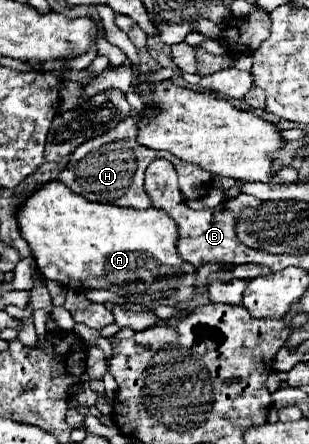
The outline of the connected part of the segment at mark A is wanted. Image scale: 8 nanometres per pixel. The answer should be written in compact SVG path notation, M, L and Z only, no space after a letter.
M51 180L21 204L21 208L17 210L17 224L21 236L31 248L31 256L35 258L39 272L47 280L55 280L73 290L105 288L123 296L127 302L145 306L173 306L193 298L197 268L181 264L175 248L177 228L173 220L165 216L165 212L157 212L155 208L131 210L117 208L113 204L89 202L79 194L71 192L65 184L61 184L61 180Z

